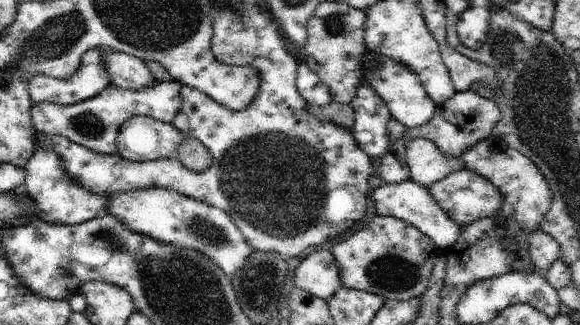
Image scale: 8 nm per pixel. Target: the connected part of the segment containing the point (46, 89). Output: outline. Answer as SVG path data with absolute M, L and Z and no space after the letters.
M89 50L82 59L80 68L68 80L50 79L48 75L36 74L28 81L29 100L33 104L47 102L72 106L94 98L111 83L103 59L110 50Z

